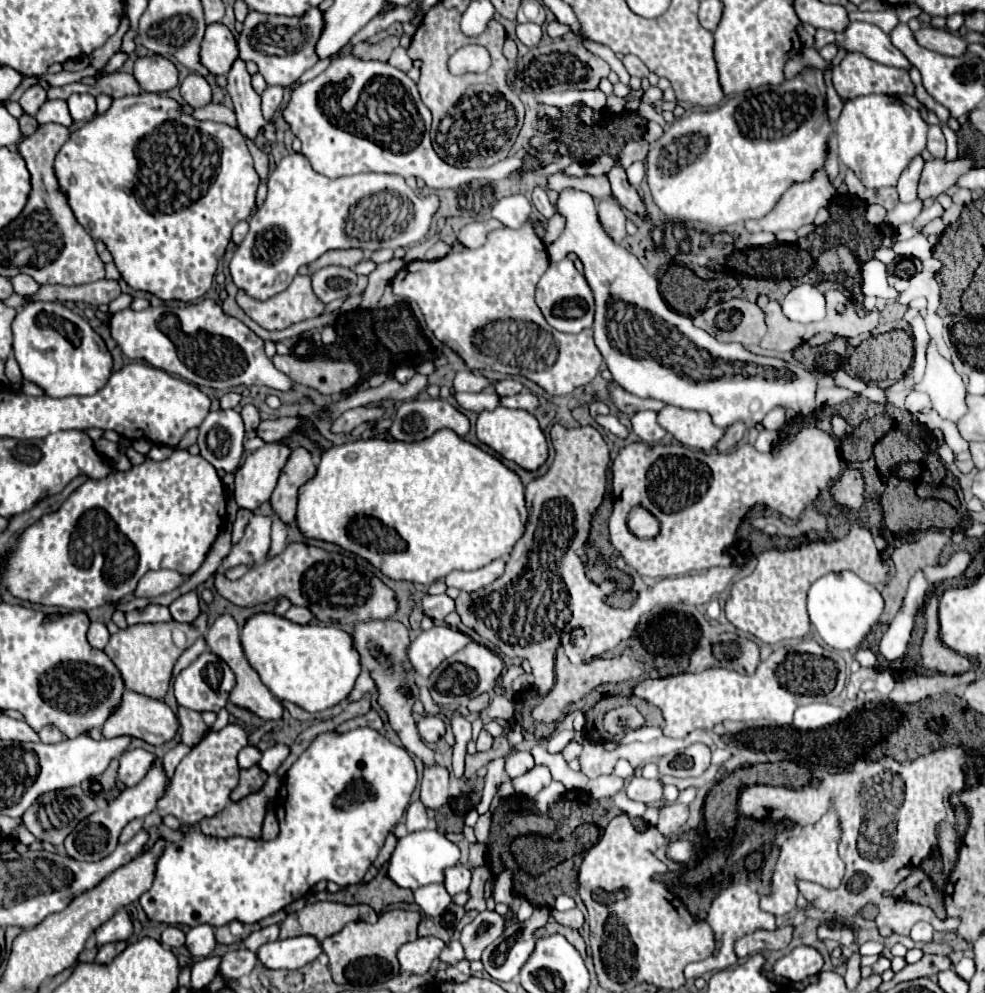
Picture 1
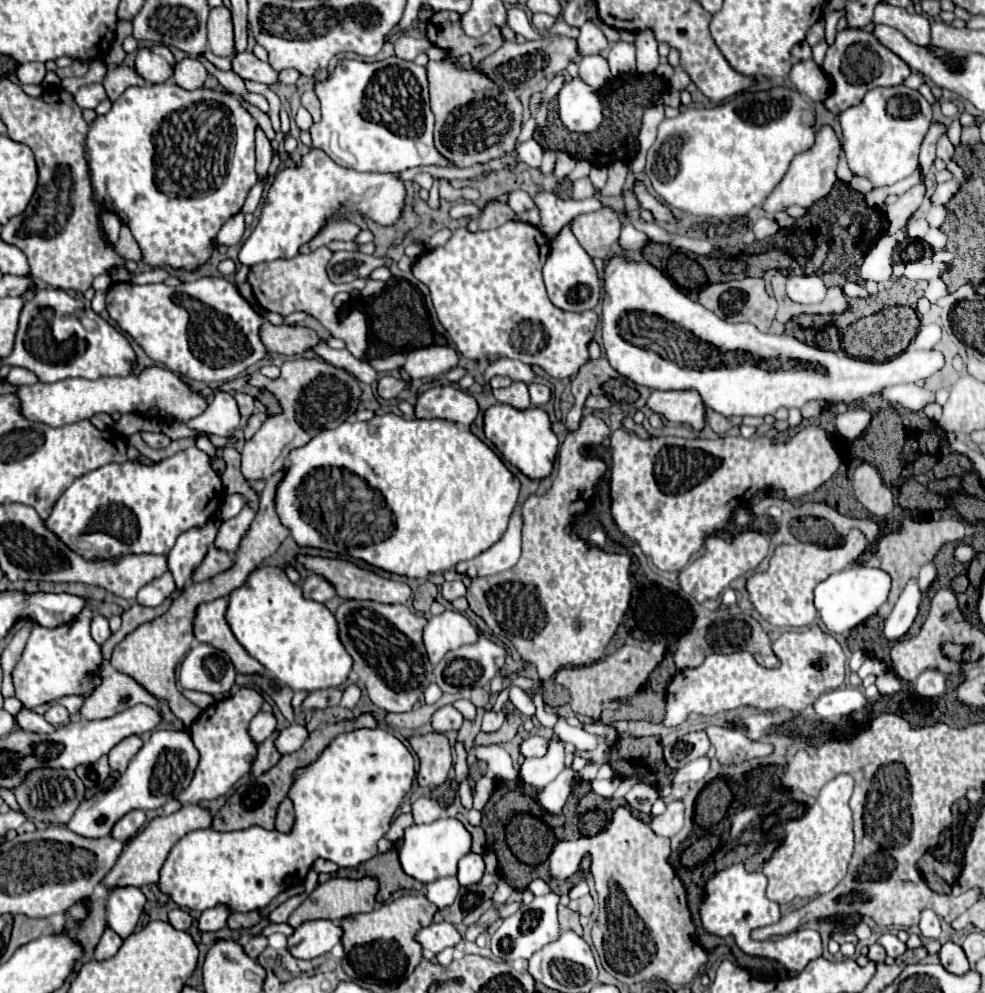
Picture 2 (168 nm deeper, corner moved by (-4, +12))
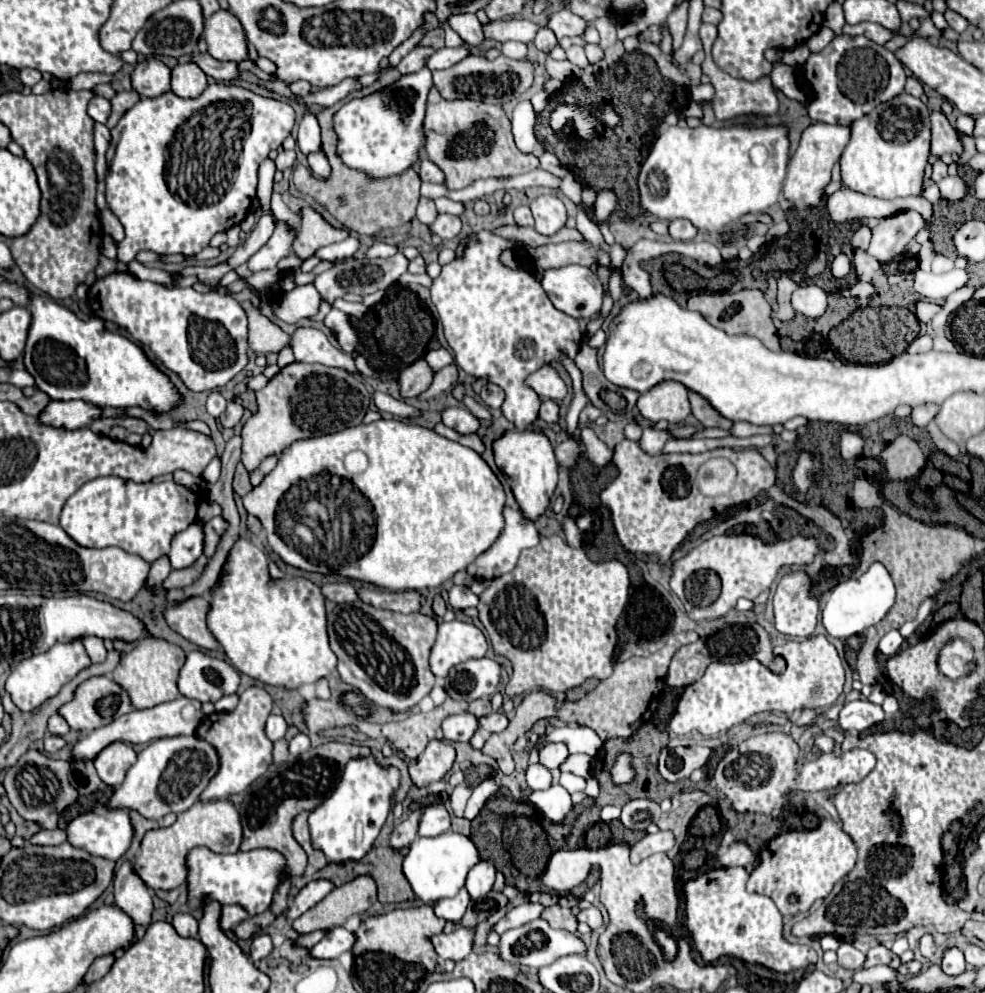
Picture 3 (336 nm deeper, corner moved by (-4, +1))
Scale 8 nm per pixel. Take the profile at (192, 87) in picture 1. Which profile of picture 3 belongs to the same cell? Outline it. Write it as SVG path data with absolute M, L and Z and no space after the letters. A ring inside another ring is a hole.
M177 65L171 71L171 91L183 99L199 97L207 89L207 75L195 65Z

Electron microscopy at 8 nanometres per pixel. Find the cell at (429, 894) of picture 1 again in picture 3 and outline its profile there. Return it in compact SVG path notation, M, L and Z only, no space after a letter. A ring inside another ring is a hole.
M461 889L455 897L449 897L449 899L439 899L433 909L435 909L435 915L445 919L445 921L459 921L465 913L469 905L469 893L465 889Z

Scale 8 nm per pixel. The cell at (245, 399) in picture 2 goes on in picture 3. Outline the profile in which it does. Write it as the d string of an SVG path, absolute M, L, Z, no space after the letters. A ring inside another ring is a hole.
M231 401L227 405L227 409L225 409L225 413L219 417L221 419L221 425L223 427L237 427L241 423L241 419L243 419L243 413L245 413L243 405L237 403L237 401Z

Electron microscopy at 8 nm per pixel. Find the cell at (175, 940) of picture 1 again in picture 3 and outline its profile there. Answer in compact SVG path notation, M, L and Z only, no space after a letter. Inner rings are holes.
M183 913L183 915L175 915L171 925L175 927L175 931L181 937L197 937L197 921L193 919L193 915Z

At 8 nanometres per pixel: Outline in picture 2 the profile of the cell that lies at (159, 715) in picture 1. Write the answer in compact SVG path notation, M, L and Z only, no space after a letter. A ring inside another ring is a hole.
M113 672L103 678L101 684L83 700L81 716L87 720L101 720L115 716L135 704L157 706L157 698L151 696L141 684L123 672Z

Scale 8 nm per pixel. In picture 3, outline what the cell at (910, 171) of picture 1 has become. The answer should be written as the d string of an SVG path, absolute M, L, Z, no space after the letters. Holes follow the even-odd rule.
M941 111L931 113L931 155L943 157L945 153L961 153L963 147L957 141L955 129L949 125Z

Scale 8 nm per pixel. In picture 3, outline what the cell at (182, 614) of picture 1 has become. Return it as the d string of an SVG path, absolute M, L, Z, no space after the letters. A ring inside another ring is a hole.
M201 523L189 525L189 529L185 533L179 533L173 539L173 545L169 551L171 567L173 569L191 567L199 559L199 555L203 553L203 545L205 545L205 535L203 535Z

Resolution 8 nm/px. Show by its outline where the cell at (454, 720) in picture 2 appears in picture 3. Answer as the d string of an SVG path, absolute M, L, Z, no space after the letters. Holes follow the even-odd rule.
M471 713L449 715L441 725L443 737L447 741L469 741L475 729L477 729L477 719Z

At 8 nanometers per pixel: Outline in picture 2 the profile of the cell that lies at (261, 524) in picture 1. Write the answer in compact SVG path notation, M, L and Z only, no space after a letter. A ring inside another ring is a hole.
M243 506L243 510L235 518L223 520L215 538L215 546L225 552L235 552L239 548L239 540L249 530L253 518L255 518L255 510L249 506Z

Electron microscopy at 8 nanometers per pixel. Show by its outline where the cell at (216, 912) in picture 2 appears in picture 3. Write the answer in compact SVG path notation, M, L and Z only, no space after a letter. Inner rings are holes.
M223 905L221 907L221 921L219 921L219 925L221 925L223 931L229 931L229 929L233 929L237 923L241 923L247 917L249 915L239 905Z

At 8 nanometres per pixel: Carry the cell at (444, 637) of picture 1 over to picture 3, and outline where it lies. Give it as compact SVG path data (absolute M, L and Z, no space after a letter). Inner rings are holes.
M455 619L449 623L439 623L429 665L435 677L445 677L453 665L473 657L485 657L485 653L487 641L483 633L475 625Z

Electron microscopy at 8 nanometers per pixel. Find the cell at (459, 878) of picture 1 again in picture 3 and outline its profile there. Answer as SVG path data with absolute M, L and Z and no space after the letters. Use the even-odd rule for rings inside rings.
M479 861L475 867L471 867L465 881L465 889L469 891L471 899L479 899L491 891L493 881L495 881L495 867L489 861Z

